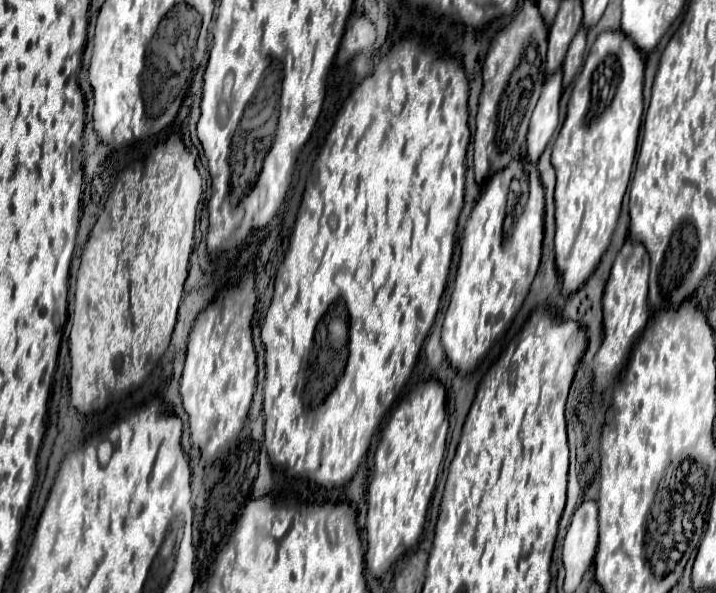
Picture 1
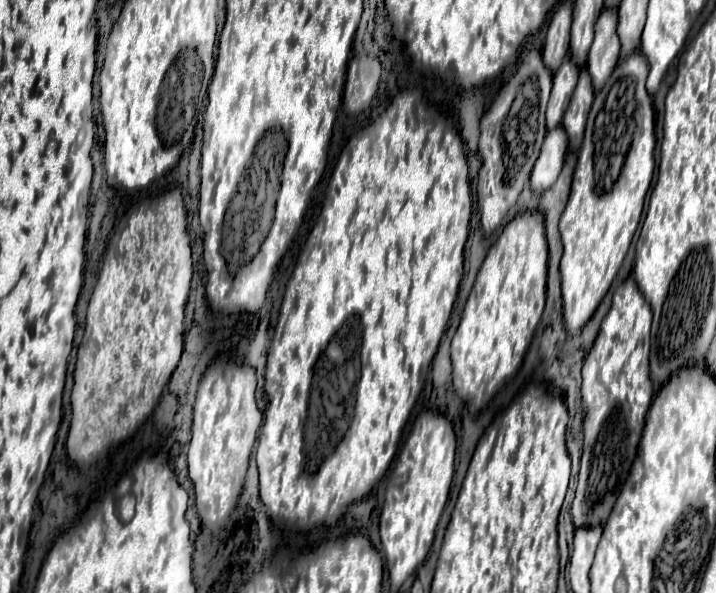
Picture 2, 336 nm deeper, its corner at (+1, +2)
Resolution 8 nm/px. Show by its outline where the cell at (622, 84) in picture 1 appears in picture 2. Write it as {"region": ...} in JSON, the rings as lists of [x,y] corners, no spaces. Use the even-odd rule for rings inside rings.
{"region":[[[640,53],[618,63],[610,81],[596,93],[586,137],[578,155],[568,205],[560,229],[564,255],[560,261],[564,325],[568,337],[582,331],[608,293],[632,237],[638,229],[644,199],[654,175],[654,107],[646,89],[648,65]]]}

